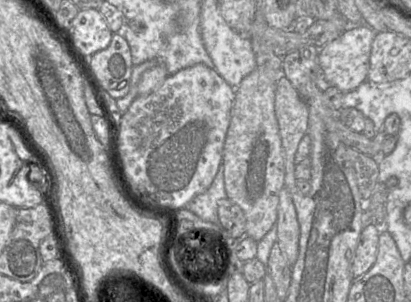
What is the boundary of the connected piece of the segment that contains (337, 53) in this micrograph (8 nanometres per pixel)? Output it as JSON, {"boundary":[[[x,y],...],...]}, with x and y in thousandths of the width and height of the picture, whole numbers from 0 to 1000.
{"boundary":[[[891,79],[859,83],[774,172],[774,209],[788,265],[830,305],[866,295],[893,265],[903,149],[917,106]]]}

